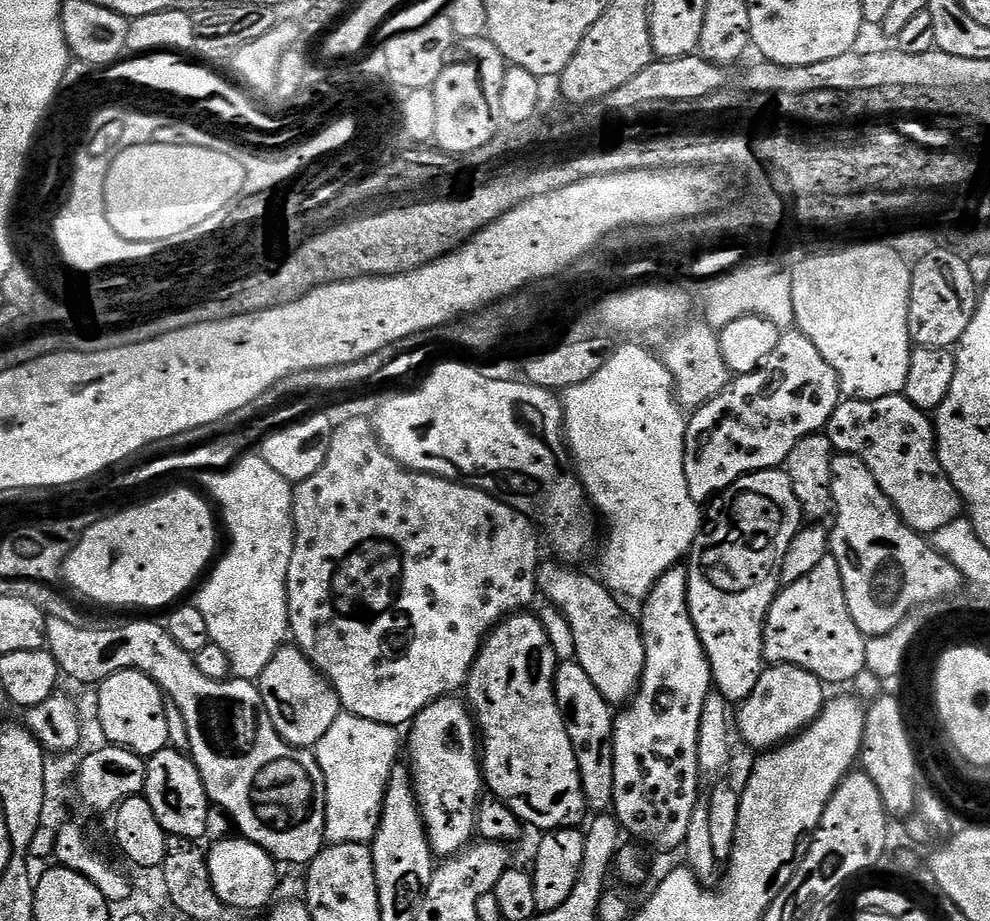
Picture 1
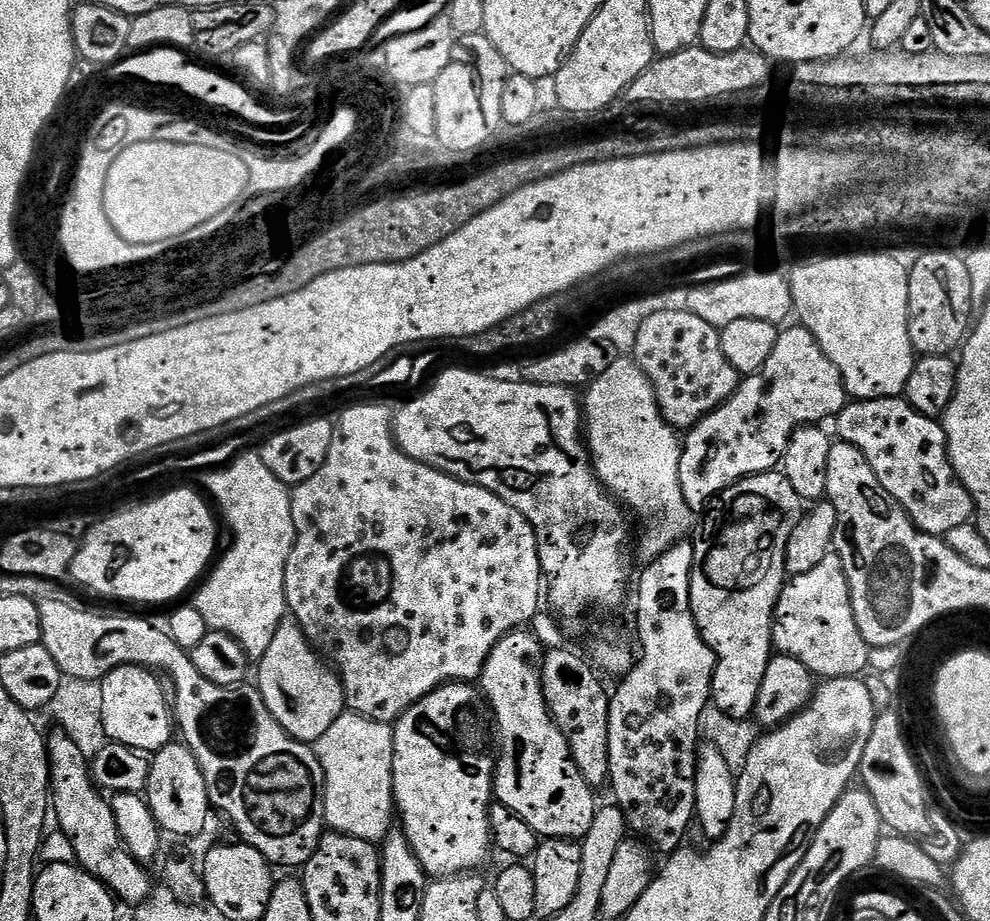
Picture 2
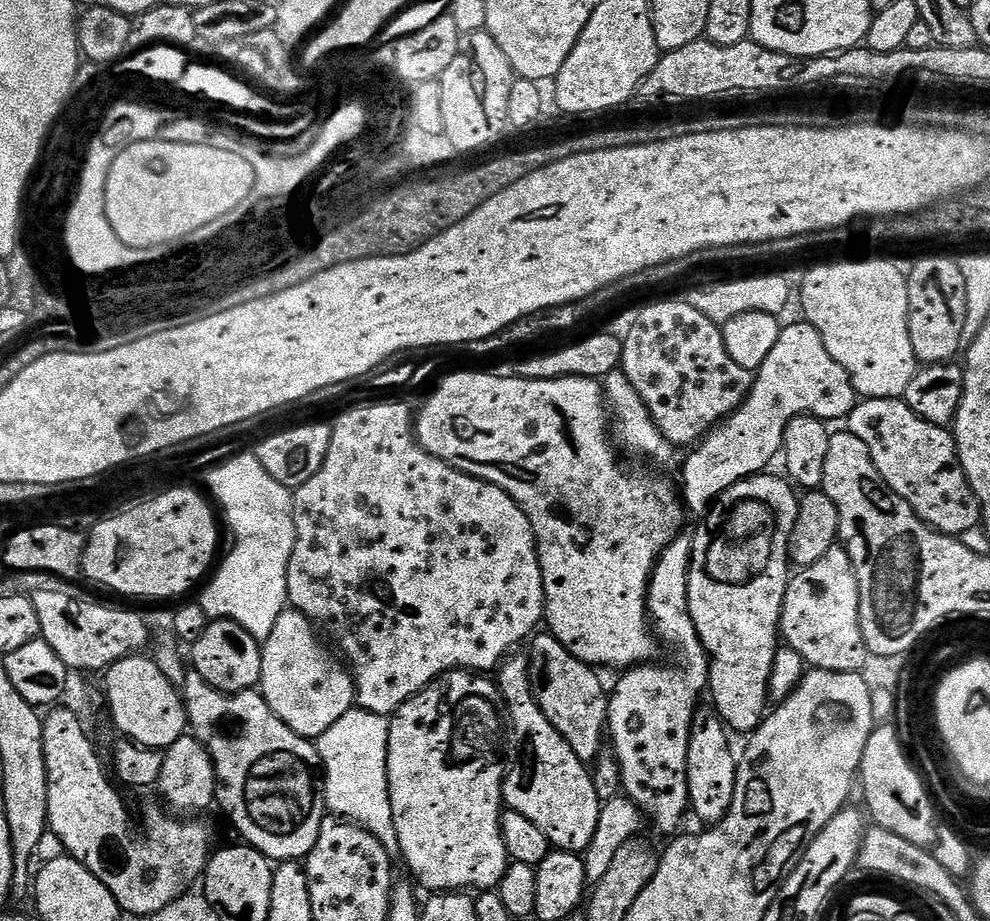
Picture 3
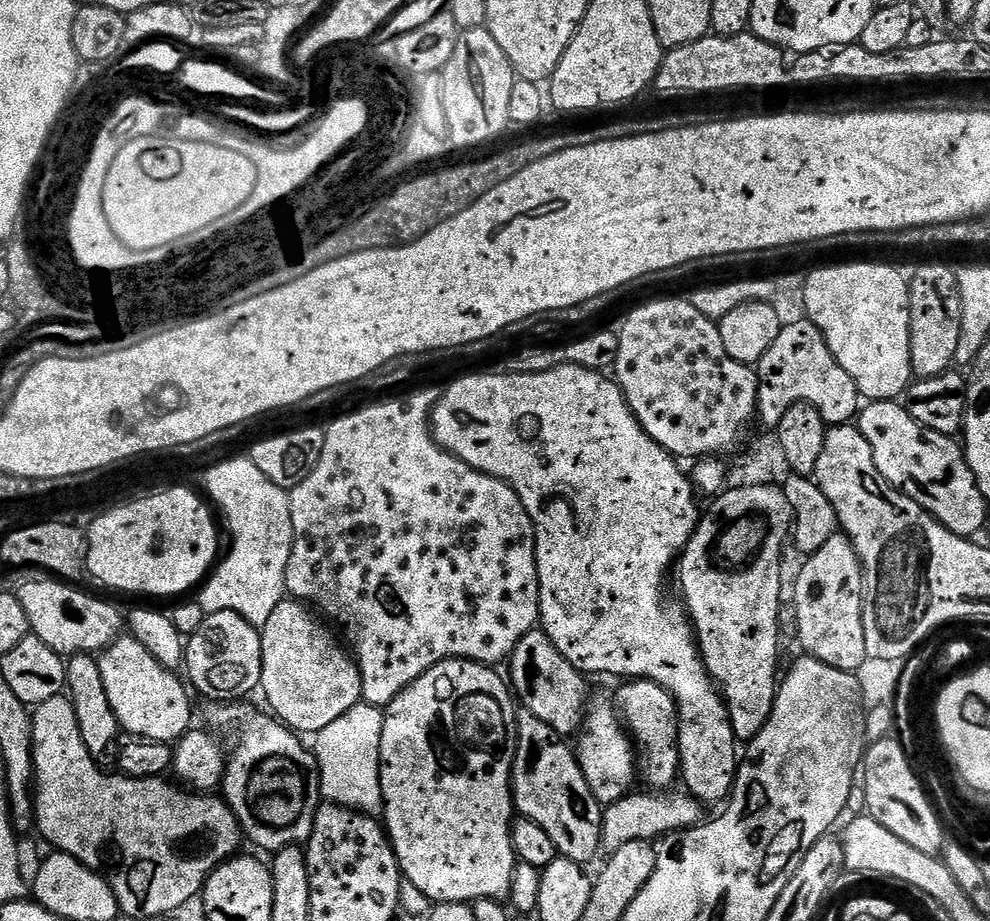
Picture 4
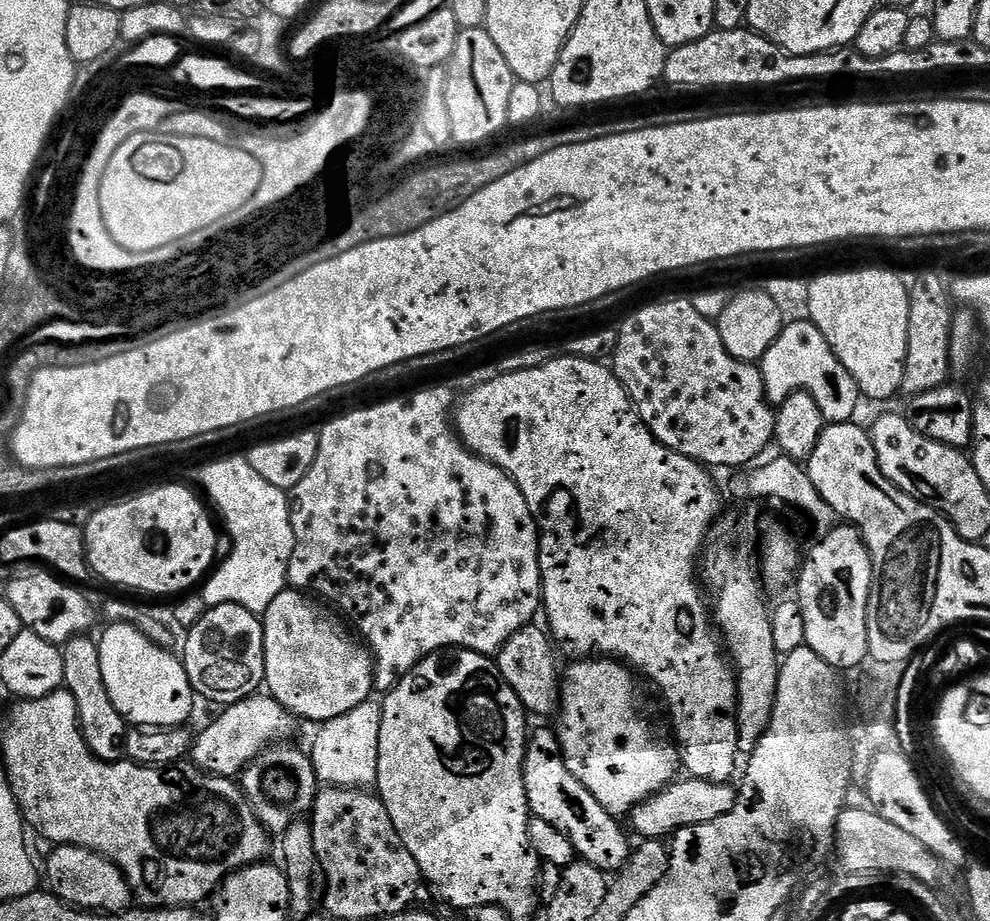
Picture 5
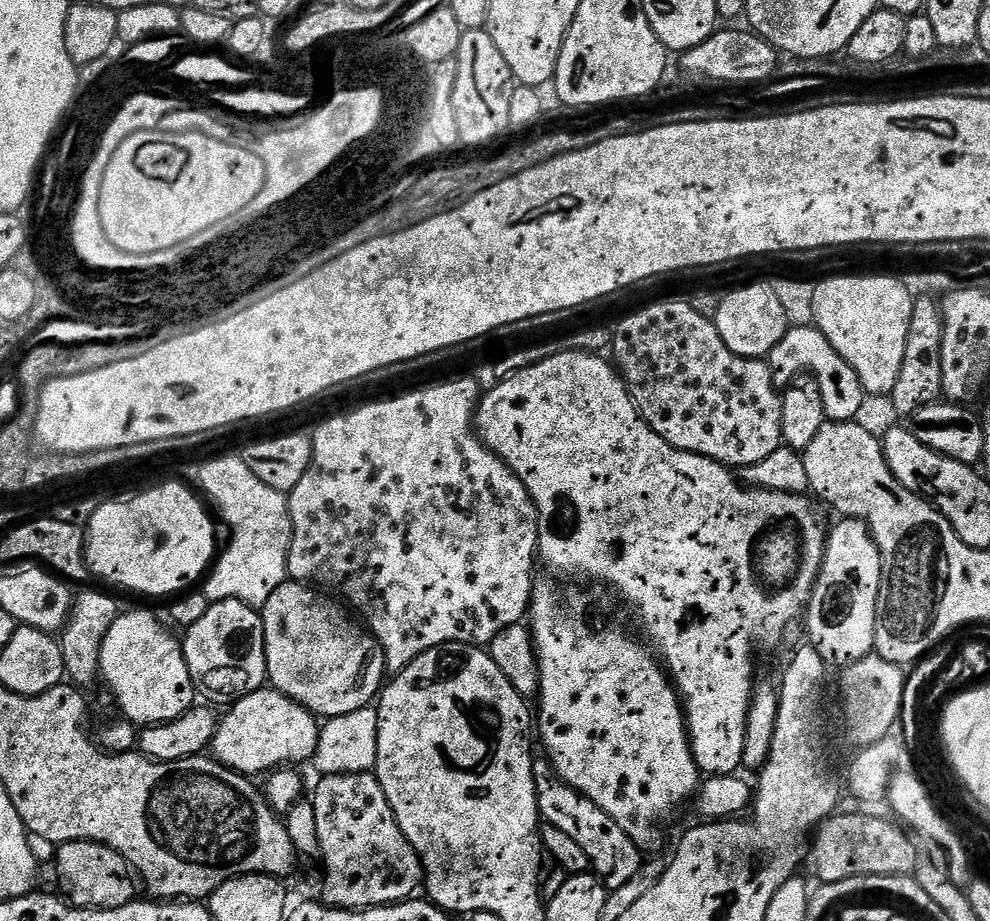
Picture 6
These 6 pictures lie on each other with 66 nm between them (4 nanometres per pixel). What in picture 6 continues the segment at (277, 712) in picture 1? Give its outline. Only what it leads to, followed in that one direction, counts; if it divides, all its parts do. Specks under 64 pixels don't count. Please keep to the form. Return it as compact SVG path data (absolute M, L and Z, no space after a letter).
M285 582L278 586L278 590L274 590L274 594L270 594L262 606L264 649L271 687L320 718L350 714L354 710L369 707L377 699L386 680L384 651L376 637L367 627L359 623L356 625L334 601L327 598L332 599L307 583Z

